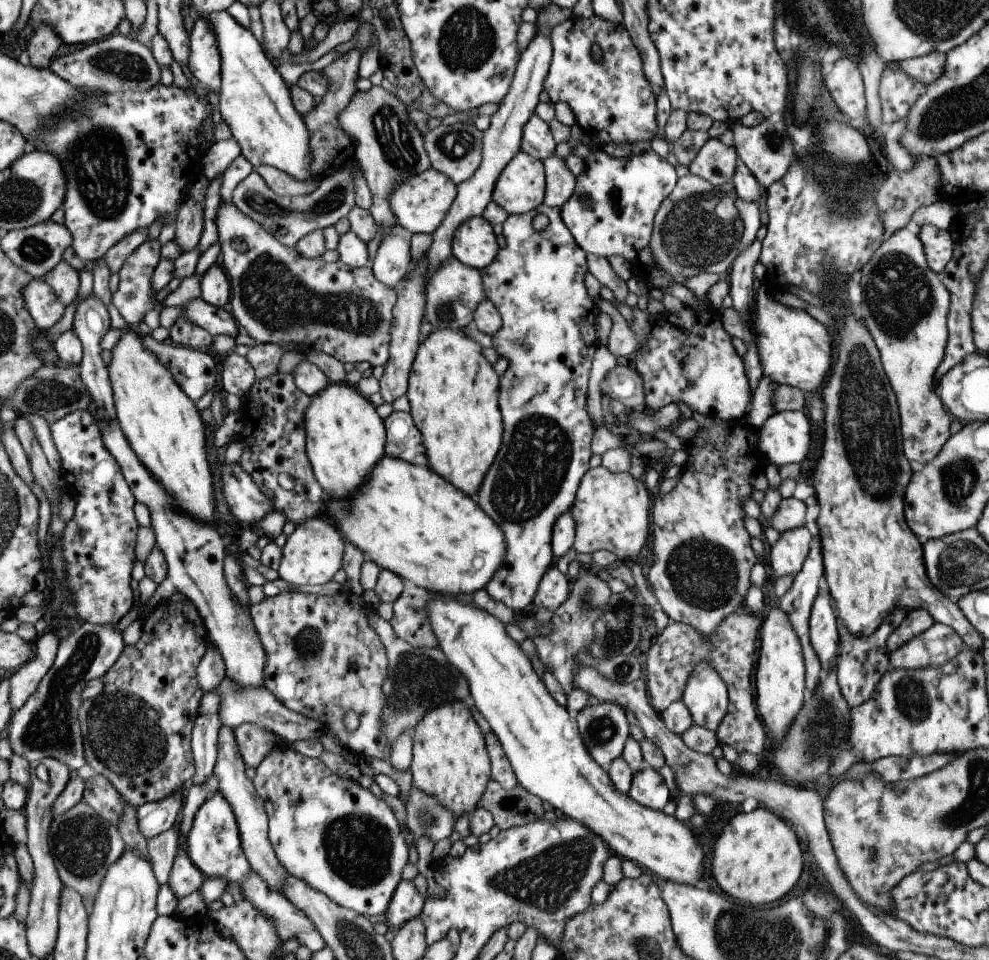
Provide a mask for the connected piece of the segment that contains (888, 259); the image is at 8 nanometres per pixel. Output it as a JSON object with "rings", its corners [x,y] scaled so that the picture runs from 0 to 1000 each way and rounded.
{"rings":[[[909,238],[902,246],[899,246],[898,250],[893,251],[870,283],[871,331],[889,365],[893,385],[899,394],[901,406],[906,414],[910,450],[913,452],[911,469],[915,471],[920,490],[931,490],[939,479],[943,479],[947,475],[956,463],[956,458],[961,454],[960,433],[943,404],[945,383],[949,381],[949,377],[953,373],[956,356],[958,356],[957,330],[958,321],[960,321],[960,306],[958,306],[956,298],[951,296],[951,292],[937,278],[927,244],[919,242],[916,238]]]}

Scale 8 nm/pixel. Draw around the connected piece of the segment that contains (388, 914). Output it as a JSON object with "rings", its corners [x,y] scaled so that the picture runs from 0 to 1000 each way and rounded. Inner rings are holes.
{"rings":[[[405,917],[393,938],[389,948],[389,958],[393,967],[403,967],[407,960],[423,956],[428,945],[429,934],[420,927],[416,917]]]}

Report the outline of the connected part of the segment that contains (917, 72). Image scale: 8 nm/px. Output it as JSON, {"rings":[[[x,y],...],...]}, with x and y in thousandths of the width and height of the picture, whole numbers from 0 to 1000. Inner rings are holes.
{"rings":[[[941,54],[929,60],[907,65],[907,67],[909,67],[910,73],[915,75],[917,79],[921,79],[923,83],[927,83],[927,85],[937,90],[937,88],[945,85],[951,79],[954,64],[956,56]]]}

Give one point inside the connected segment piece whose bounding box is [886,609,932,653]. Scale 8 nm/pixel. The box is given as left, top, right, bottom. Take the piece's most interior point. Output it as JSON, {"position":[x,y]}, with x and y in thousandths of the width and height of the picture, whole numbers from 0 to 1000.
{"position":[926,647]}

